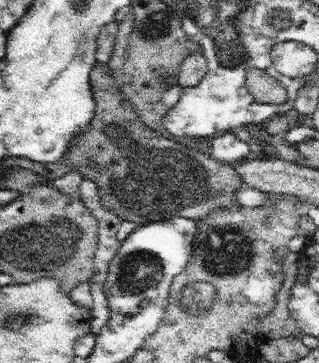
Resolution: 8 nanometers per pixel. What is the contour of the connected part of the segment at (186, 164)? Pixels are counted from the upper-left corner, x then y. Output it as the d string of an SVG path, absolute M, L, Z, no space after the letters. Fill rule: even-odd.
M96 62L94 64L92 71L90 72L89 84L91 85L91 91L93 91L93 98L95 99L95 110L93 118L91 118L91 124L89 124L89 128L87 128L83 134L73 136L73 140L69 142L69 148L67 148L67 152L65 152L65 156L63 156L61 160L57 160L57 162L35 162L33 160L33 162L27 162L27 164L25 164L25 168L27 168L27 170L39 174L45 183L49 183L53 179L62 177L69 171L77 169L77 171L83 174L83 178L89 179L97 184L102 205L106 208L107 212L117 215L122 222L127 221L133 223L135 227L148 223L169 220L169 218L174 218L175 216L181 218L191 218L192 220L199 221L200 219L205 219L207 214L211 214L211 212L217 211L221 208L227 209L239 205L237 199L235 199L235 192L241 188L243 181L241 181L241 175L235 171L233 165L223 164L212 155L209 155L209 153L203 154L203 152L197 152L197 150L193 150L193 148L187 148L187 146L183 146L183 144L175 142L175 140L179 139L173 139L173 142L171 142L171 139L162 136L158 130L149 128L149 126L147 126L140 119L140 116L137 114L137 111L134 109L132 103L129 102L124 97L124 94L119 90L118 82L114 78L113 70L109 69L107 63Z

